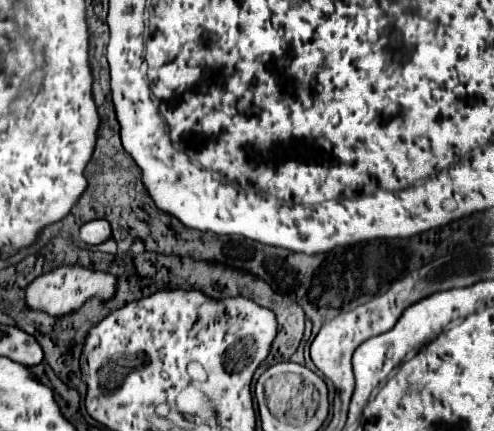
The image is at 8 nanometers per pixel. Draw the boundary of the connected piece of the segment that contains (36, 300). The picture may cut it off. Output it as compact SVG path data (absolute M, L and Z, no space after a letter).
M59 266L49 272L43 272L31 284L27 284L25 304L31 310L61 318L61 316L67 316L69 312L81 310L87 300L97 298L99 302L109 302L115 296L115 290L117 290L117 278L109 272L89 270L85 266Z

